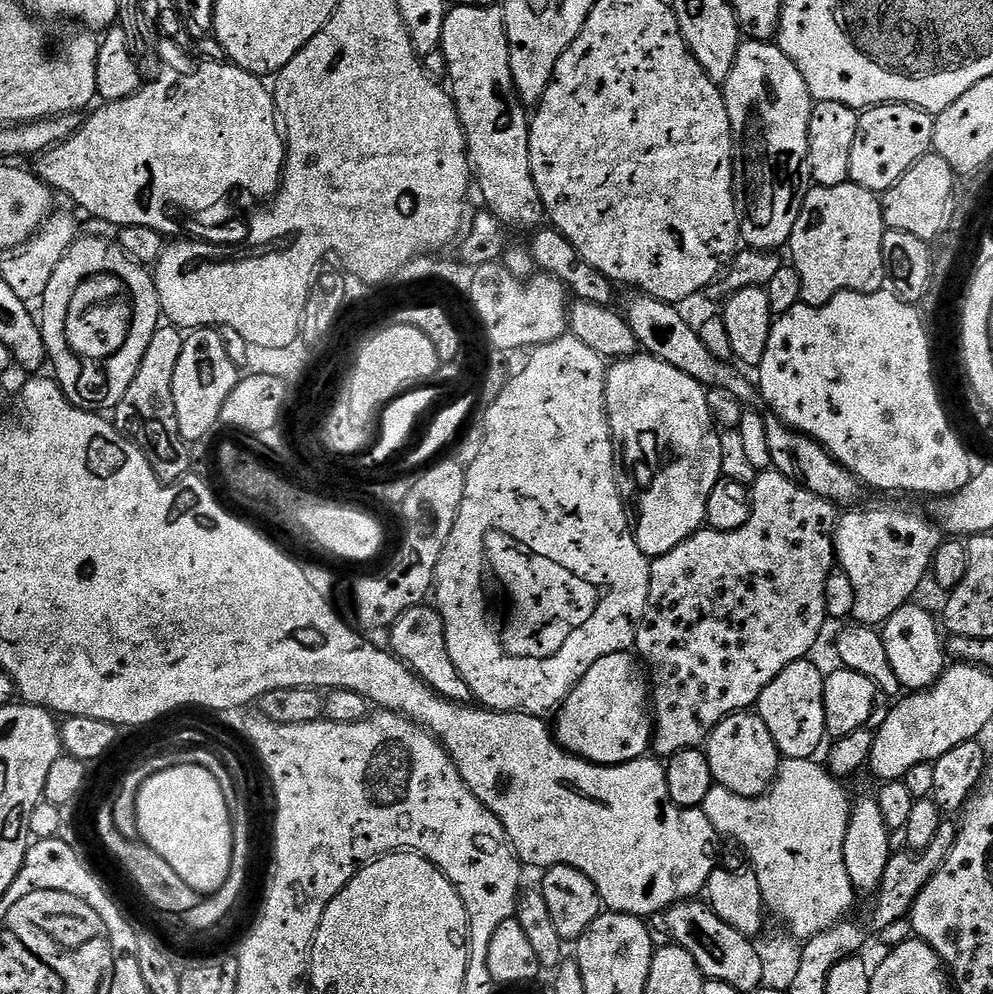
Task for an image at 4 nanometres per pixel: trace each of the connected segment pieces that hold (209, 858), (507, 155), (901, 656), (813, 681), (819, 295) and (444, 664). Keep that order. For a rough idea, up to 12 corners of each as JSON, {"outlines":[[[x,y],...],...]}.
{"outlines":[[[210,770],[136,795],[139,839],[201,894],[231,872],[234,816]],[[449,7],[439,51],[483,207],[539,229],[503,7]],[[903,604],[882,626],[901,689],[925,692],[946,667],[931,611]],[[808,658],[762,690],[755,711],[781,757],[826,739],[825,677]],[[809,187],[786,245],[802,301],[885,287],[881,197]],[[435,607],[406,610],[390,648],[455,704],[473,703]]]}

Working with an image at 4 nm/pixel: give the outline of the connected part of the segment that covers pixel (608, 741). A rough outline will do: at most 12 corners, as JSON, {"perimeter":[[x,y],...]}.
{"perimeter":[[631,651],[598,658],[554,719],[591,764],[654,744],[650,680]]}

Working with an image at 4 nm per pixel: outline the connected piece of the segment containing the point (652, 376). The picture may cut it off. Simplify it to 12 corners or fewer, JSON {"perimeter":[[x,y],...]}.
{"perimeter":[[647,354],[606,378],[638,550],[705,527],[722,479],[705,385]]}

